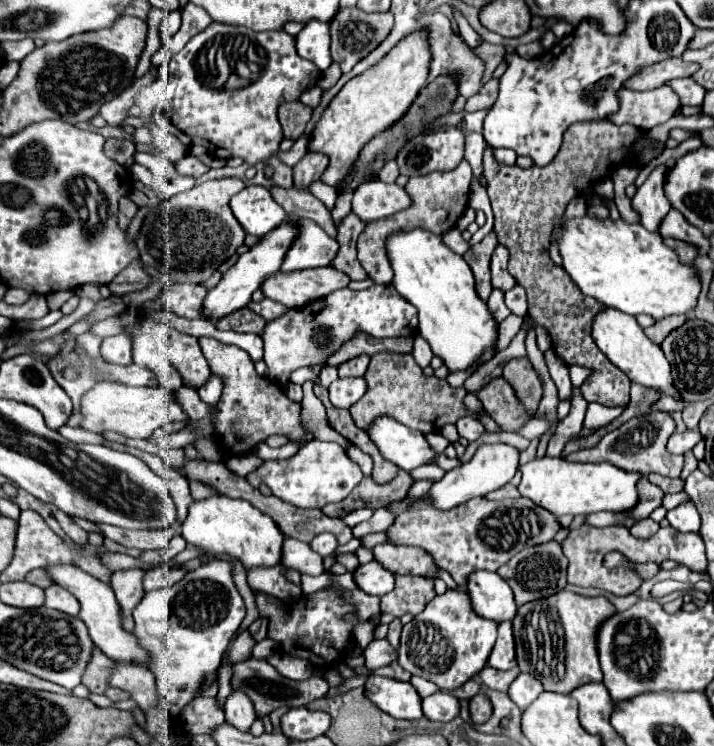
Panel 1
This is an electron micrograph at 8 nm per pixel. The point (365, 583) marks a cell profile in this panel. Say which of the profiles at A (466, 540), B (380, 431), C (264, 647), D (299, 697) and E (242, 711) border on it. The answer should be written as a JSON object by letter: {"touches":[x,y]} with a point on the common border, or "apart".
{"A":"apart","B":"apart","C":"apart","D":"apart","E":"apart"}

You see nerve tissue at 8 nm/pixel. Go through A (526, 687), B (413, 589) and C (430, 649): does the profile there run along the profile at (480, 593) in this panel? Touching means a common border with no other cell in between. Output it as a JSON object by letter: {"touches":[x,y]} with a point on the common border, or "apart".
{"A":"apart","B":"apart","C":{"touches":[476,611]}}

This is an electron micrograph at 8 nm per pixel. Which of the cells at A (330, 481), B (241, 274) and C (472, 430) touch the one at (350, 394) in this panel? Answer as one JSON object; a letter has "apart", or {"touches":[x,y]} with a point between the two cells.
{"A":"apart","B":"apart","C":"apart"}

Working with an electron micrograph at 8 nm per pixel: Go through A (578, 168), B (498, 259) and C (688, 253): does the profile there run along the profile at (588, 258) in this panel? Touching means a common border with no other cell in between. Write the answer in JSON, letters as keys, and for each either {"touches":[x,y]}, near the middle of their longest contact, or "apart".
{"A":{"touches":[579,289]},"B":"apart","C":{"touches":[676,253]}}

